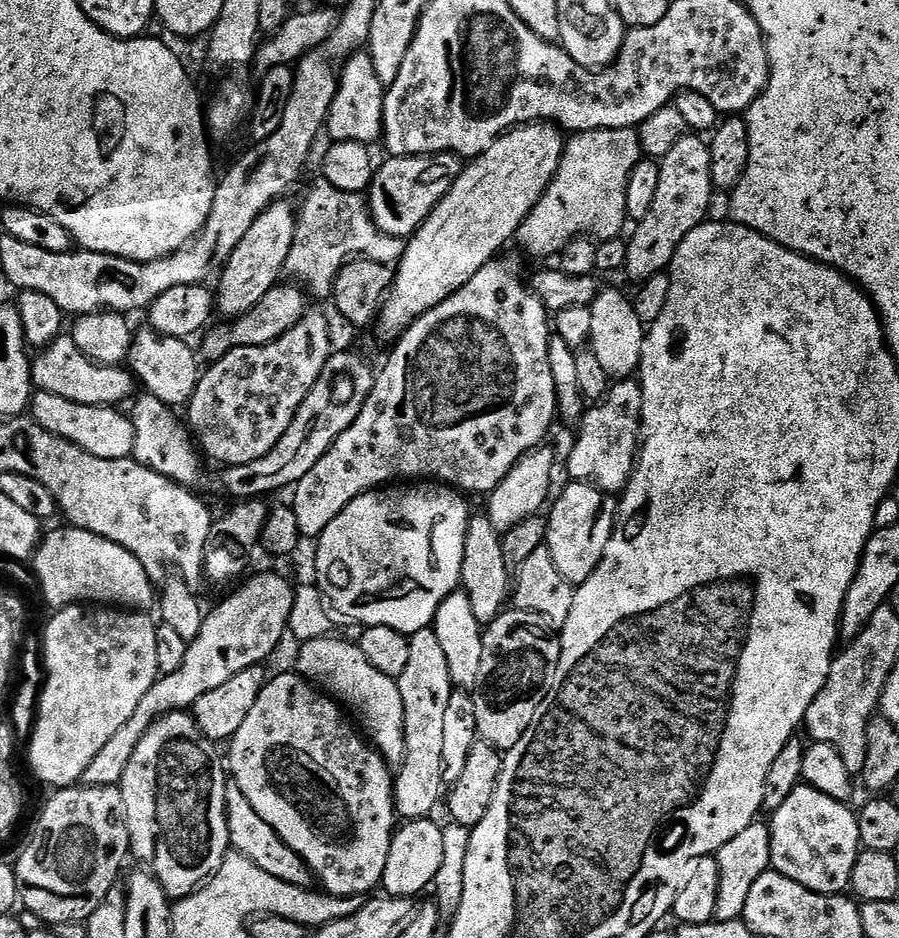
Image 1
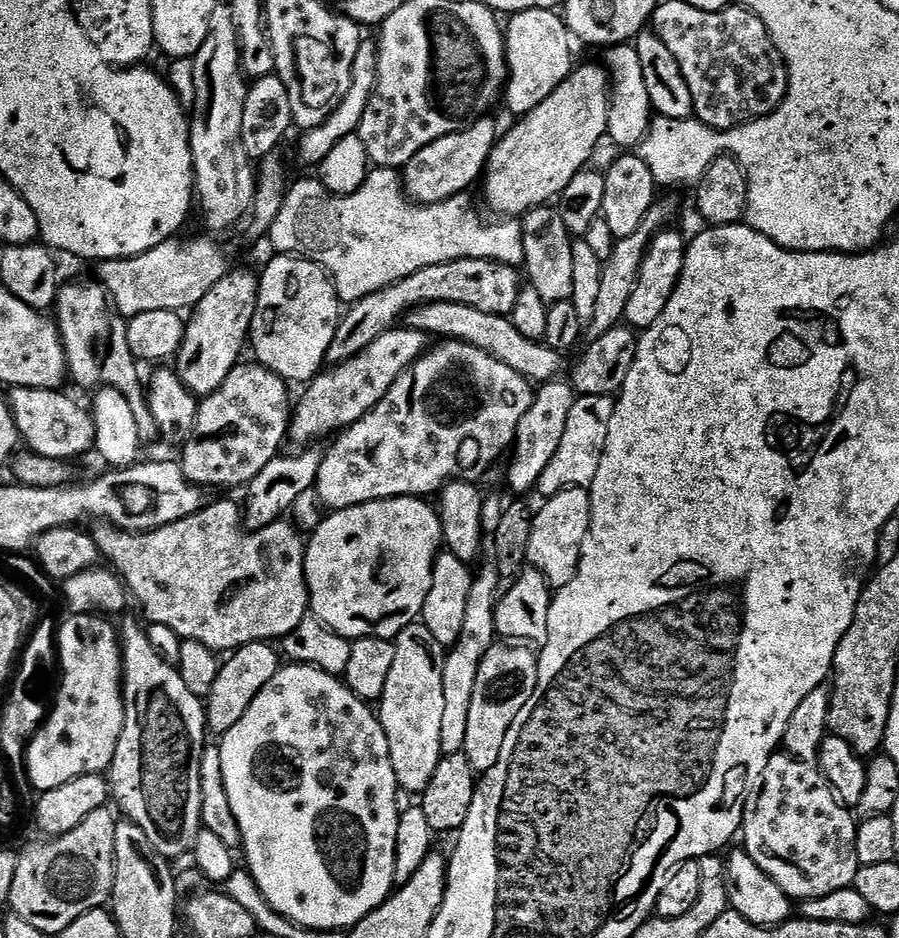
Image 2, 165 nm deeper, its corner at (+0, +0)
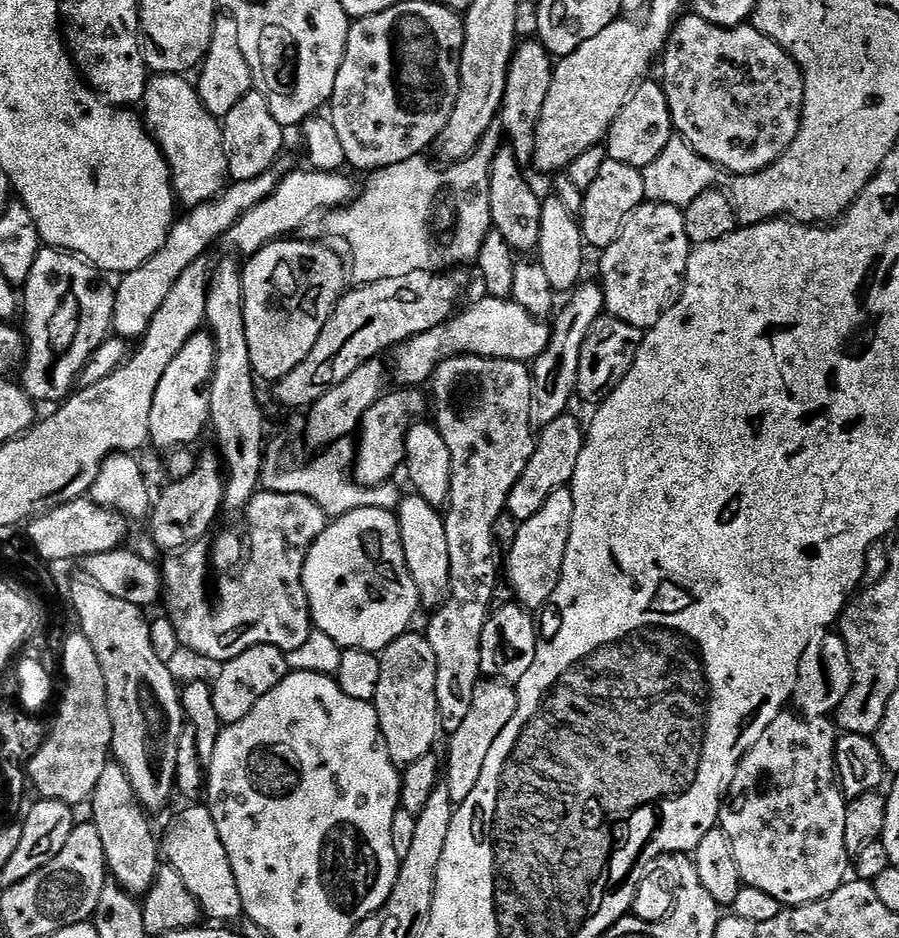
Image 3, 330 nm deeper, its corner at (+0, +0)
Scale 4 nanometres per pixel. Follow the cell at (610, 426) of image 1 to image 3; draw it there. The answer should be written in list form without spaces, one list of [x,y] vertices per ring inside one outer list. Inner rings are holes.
[[[572,414],[554,418],[554,422],[539,429],[534,454],[530,462],[526,462],[526,470],[522,470],[518,482],[514,482],[514,490],[510,490],[506,512],[513,519],[523,522],[534,518],[534,514],[538,514],[538,510],[546,506],[546,498],[551,492],[571,485],[572,475],[578,466],[578,454],[582,454],[585,435],[585,425],[580,425]]]

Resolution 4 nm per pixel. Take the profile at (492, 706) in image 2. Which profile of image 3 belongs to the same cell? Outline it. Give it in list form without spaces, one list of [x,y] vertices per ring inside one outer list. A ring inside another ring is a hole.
[[[484,678],[476,685],[474,699],[470,706],[470,714],[466,714],[466,719],[462,721],[462,726],[458,726],[458,730],[451,733],[449,740],[452,741],[448,744],[446,787],[453,805],[459,806],[462,802],[466,802],[466,798],[470,798],[474,786],[478,786],[478,778],[482,778],[482,766],[486,766],[486,758],[490,754],[490,746],[494,746],[495,740],[498,739],[498,734],[502,734],[502,730],[506,730],[506,722],[510,722],[510,718],[514,718],[514,710],[518,710],[518,698],[516,697],[515,687],[509,681]]]

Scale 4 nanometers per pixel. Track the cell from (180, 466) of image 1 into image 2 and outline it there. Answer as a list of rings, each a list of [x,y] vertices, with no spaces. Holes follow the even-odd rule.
[[[99,282],[92,284],[68,284],[65,283],[60,289],[60,295],[56,298],[54,305],[55,323],[60,330],[60,337],[64,340],[64,353],[68,359],[68,374],[71,383],[81,384],[84,388],[99,389],[101,386],[108,388],[117,388],[130,402],[130,410],[134,410],[134,418],[138,422],[138,438],[142,442],[156,440],[158,433],[154,414],[150,414],[150,406],[146,395],[145,385],[140,384],[140,372],[136,355],[130,350],[128,341],[128,326],[125,317],[116,311],[111,298],[108,297],[108,291],[102,287]]]

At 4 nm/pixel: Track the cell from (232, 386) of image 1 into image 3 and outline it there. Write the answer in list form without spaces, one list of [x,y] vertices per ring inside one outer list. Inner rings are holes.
[[[215,451],[212,452],[206,453],[204,457],[201,455],[197,459],[195,470],[186,474],[186,478],[168,482],[164,493],[155,497],[150,509],[152,540],[161,548],[161,553],[178,552],[194,542],[205,539],[216,520],[216,515],[222,512],[226,476],[222,471],[221,457]]]

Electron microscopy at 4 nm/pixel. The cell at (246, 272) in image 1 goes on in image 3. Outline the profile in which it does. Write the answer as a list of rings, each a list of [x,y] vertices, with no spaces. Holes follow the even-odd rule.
[[[207,331],[196,332],[182,350],[178,350],[178,358],[166,366],[166,374],[162,374],[162,382],[158,382],[158,390],[154,394],[154,406],[150,406],[150,430],[148,438],[151,447],[175,450],[192,443],[209,427],[210,388],[212,387],[212,371],[216,365],[216,341]]]

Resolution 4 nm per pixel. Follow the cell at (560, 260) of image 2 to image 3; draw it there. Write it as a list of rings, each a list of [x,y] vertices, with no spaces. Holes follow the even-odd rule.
[[[502,147],[494,154],[490,170],[490,212],[492,227],[510,242],[513,253],[532,254],[540,247],[542,234],[542,196],[528,185],[523,176],[522,166],[518,158],[514,158],[514,150]]]

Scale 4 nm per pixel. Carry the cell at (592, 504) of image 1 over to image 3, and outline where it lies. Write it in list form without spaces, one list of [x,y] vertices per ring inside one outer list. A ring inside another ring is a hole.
[[[565,486],[554,490],[546,498],[546,506],[534,514],[534,518],[523,521],[517,530],[512,548],[506,552],[506,572],[508,568],[508,580],[516,591],[515,599],[529,610],[543,609],[548,600],[554,594],[558,586],[558,578],[562,574],[562,562],[566,558],[566,542],[570,542],[570,526],[574,522],[574,498],[571,487]]]

